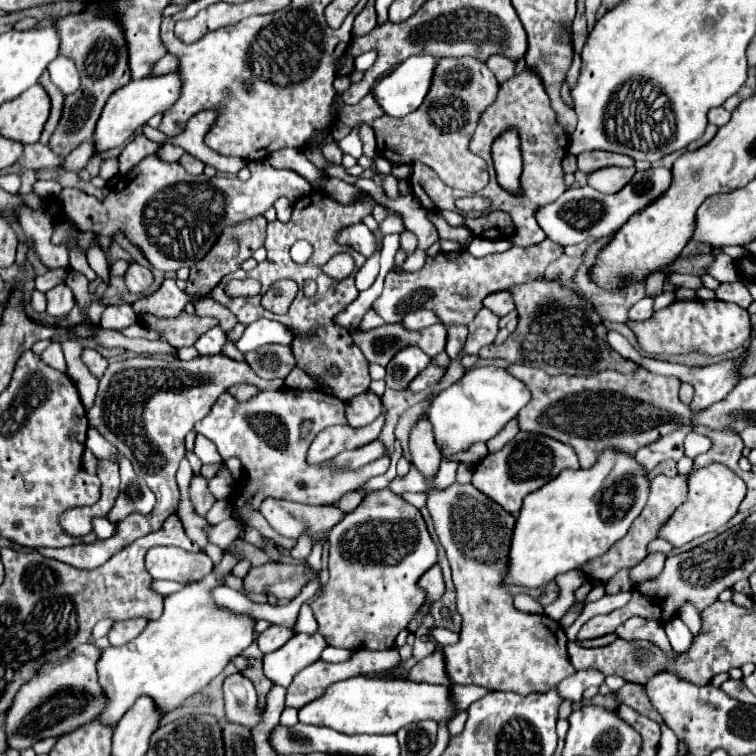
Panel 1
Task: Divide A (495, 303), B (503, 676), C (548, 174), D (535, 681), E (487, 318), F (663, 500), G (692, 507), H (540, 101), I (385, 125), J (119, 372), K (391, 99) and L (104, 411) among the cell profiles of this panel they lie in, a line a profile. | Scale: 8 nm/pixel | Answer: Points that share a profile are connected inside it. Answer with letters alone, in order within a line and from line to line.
A
B D
C H
E
F
G
I
J L
K

